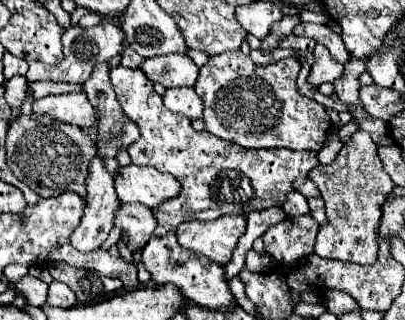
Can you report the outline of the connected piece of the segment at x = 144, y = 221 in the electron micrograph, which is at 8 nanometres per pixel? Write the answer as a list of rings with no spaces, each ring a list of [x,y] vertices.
[[[119,204],[115,212],[115,222],[117,228],[121,228],[121,238],[127,242],[127,248],[131,252],[141,250],[147,240],[151,238],[157,220],[153,216],[151,209],[142,204]]]

